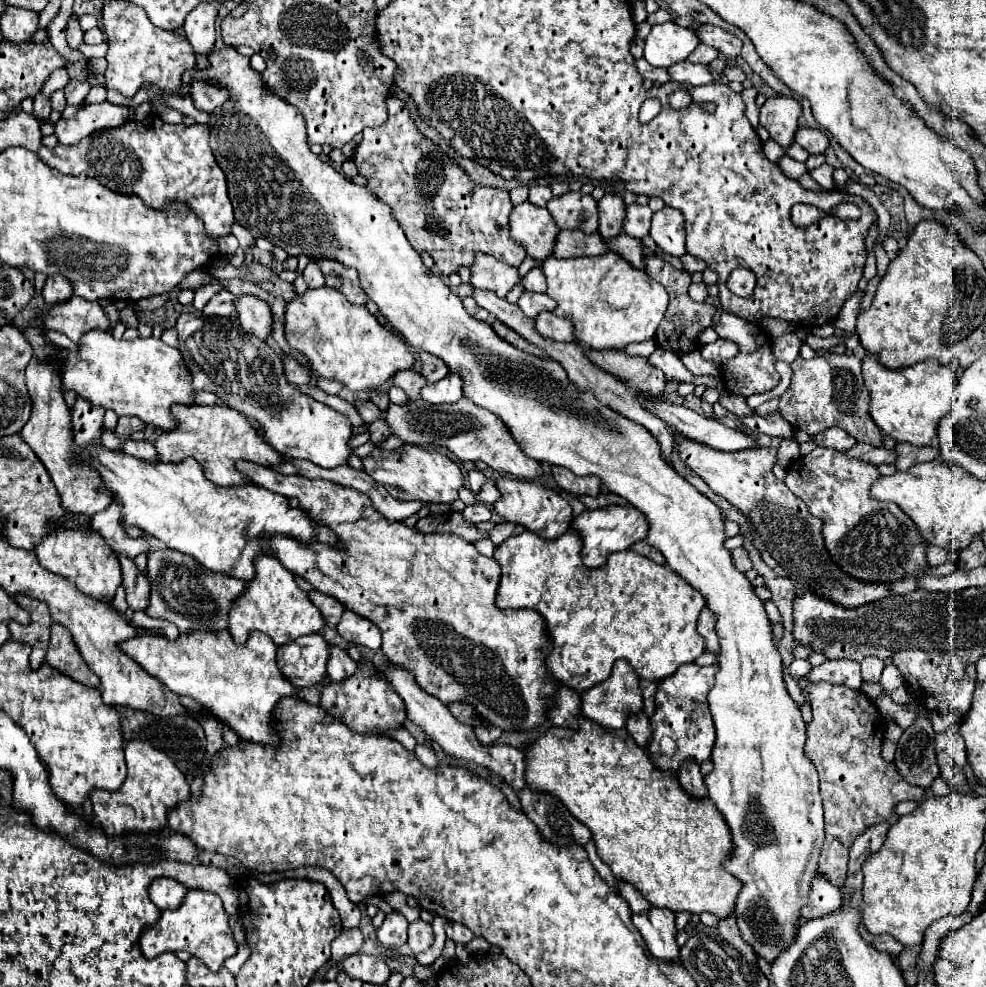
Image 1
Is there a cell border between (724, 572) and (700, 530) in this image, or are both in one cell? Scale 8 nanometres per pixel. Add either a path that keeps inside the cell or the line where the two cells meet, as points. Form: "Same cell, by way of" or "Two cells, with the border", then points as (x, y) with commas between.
Same cell, by way of (714, 551)

